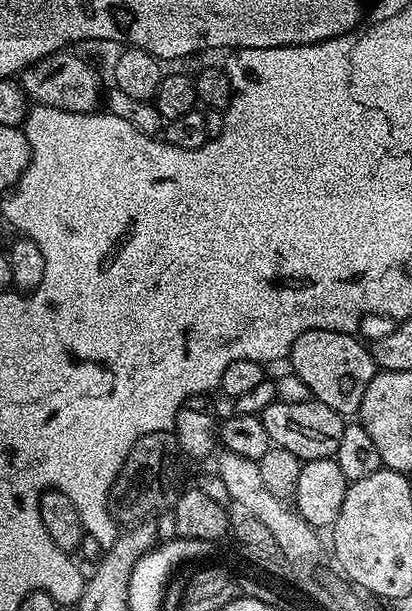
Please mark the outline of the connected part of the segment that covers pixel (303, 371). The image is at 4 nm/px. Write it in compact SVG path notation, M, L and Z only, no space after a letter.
M314 329L302 333L294 341L291 359L291 374L302 377L312 398L345 417L355 416L359 412L362 397L366 397L370 381L378 374L371 350L355 334L343 331Z

